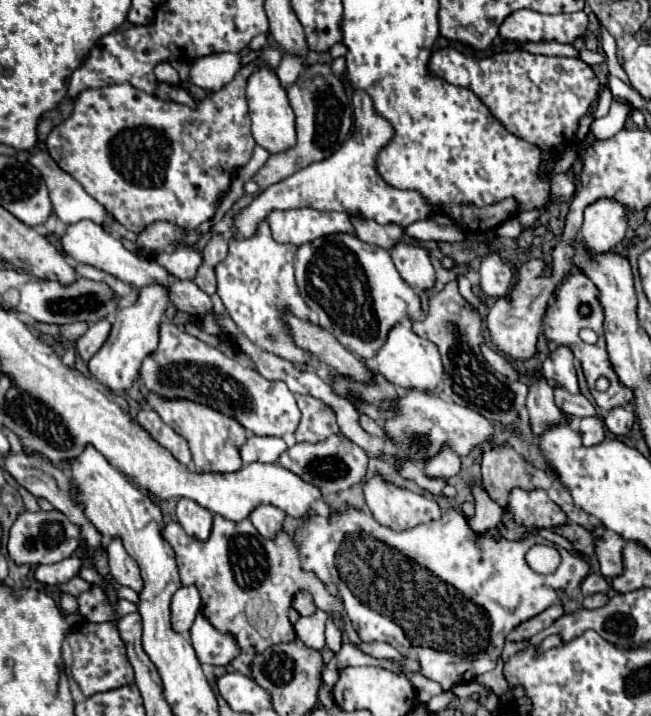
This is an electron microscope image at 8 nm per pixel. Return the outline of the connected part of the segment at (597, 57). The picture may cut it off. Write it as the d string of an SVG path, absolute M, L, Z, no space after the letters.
M578 38L576 42L574 42L574 46L578 48L578 52L580 52L580 56L582 56L582 60L586 62L586 64L590 64L590 66L596 66L596 64L604 64L604 56L600 54L600 52L588 52L586 50L586 46L584 46L584 40L582 38Z

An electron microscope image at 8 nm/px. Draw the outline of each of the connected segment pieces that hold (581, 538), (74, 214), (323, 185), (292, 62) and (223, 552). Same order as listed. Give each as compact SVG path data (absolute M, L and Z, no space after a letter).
M570 522L560 524L560 526L556 526L554 530L556 530L556 534L564 536L566 540L570 540L572 546L574 546L578 552L588 554L590 558L594 558L594 536L592 536L590 530L578 526L578 524L570 524Z
M32 152L30 162L42 172L54 212L64 224L74 224L82 218L88 218L106 226L106 208L86 194L86 190L70 174L60 170L50 156L44 152Z
M358 90L354 92L354 134L334 152L334 156L312 162L310 166L294 172L292 176L268 186L262 190L248 206L244 206L232 222L232 236L238 240L246 240L254 236L258 230L258 224L266 220L266 216L274 210L292 210L292 208L314 208L314 210L336 210L344 212L348 216L360 216L368 220L376 220L378 224L398 224L402 228L410 226L416 220L424 220L430 216L432 206L424 202L424 198L414 190L398 190L388 186L376 172L376 154L380 148L392 138L394 130L390 128L390 122L380 118L374 108L372 100L366 96L366 92Z
M290 54L282 56L282 62L280 62L278 70L276 70L276 76L280 78L280 84L282 84L284 90L288 90L292 84L296 84L302 68L304 68L304 58L290 56Z
M216 516L212 534L206 542L186 536L178 522L166 524L162 536L176 554L182 584L194 584L200 590L202 614L218 632L236 640L240 654L230 662L236 672L248 676L254 656L274 644L292 642L296 638L288 620L288 610L298 590L310 592L316 606L332 618L344 610L340 598L330 594L314 572L302 568L300 554L286 532L280 532L274 540L266 540L254 526L240 526L240 522Z

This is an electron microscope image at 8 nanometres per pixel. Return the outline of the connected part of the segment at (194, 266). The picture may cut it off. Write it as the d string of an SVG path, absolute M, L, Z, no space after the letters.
M180 246L172 254L170 252L158 252L154 254L154 260L164 266L174 278L178 280L194 280L200 264L202 264L202 252L192 246Z

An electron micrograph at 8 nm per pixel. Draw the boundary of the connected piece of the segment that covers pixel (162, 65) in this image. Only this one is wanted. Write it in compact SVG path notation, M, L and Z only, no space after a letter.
M158 62L156 68L154 68L154 74L156 74L156 78L162 80L162 82L168 82L168 84L180 84L178 72L176 72L168 62Z

